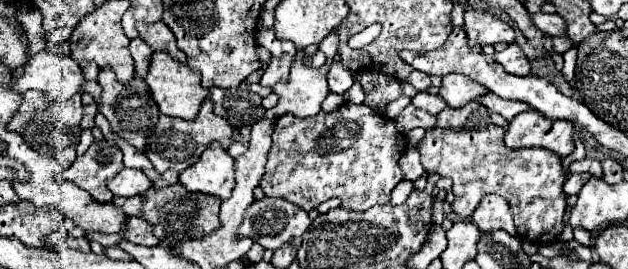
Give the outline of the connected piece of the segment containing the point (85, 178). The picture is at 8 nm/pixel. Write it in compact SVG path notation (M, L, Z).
M102 138L92 142L92 146L72 162L64 172L64 178L90 192L98 202L110 202L114 194L106 190L106 182L114 178L122 168L122 150Z

